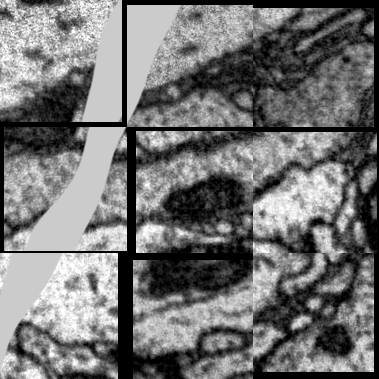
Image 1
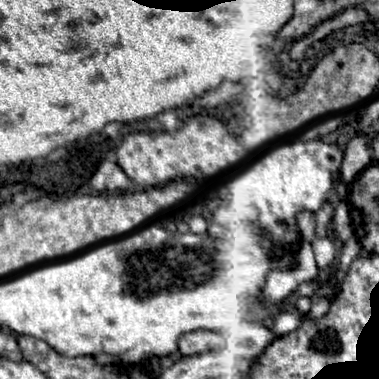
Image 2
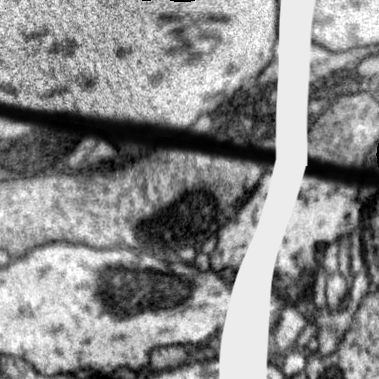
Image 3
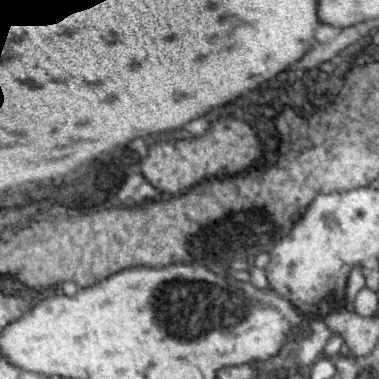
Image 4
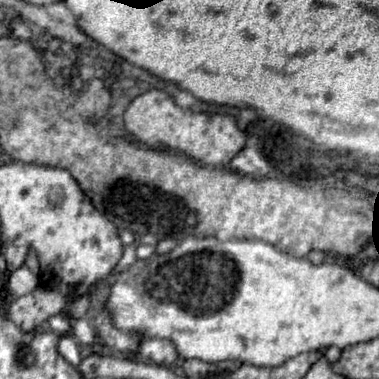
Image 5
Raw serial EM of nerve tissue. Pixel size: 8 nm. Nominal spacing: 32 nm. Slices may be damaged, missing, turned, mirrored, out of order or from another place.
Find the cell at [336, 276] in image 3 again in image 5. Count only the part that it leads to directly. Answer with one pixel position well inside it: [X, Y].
[21, 282]

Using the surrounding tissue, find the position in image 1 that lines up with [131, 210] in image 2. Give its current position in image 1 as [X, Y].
[141, 178]

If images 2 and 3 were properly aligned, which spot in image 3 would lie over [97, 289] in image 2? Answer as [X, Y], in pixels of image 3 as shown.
[77, 306]

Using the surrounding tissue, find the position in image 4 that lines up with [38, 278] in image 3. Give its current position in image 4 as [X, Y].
[104, 306]

